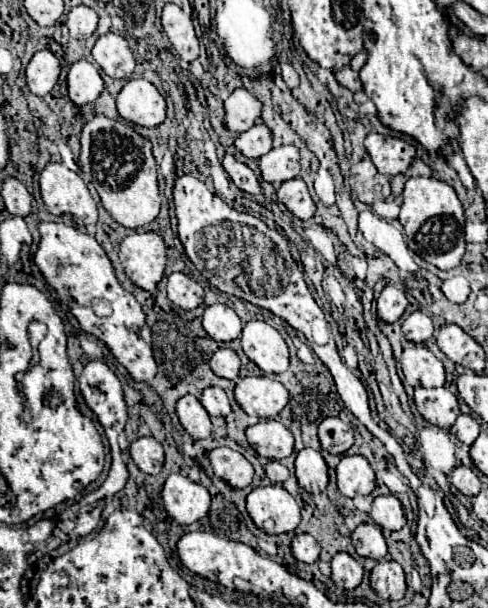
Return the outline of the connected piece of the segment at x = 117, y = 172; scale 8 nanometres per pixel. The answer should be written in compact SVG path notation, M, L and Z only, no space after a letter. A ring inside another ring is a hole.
M103 114L87 120L81 132L81 156L77 164L83 170L83 178L95 186L105 210L127 228L141 228L159 216L161 198L151 148L151 142L137 134L133 124Z

